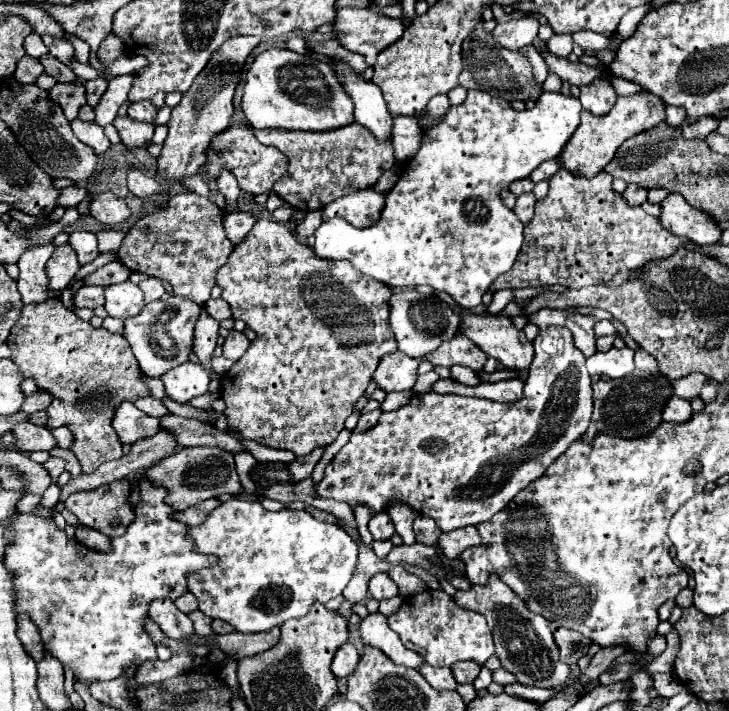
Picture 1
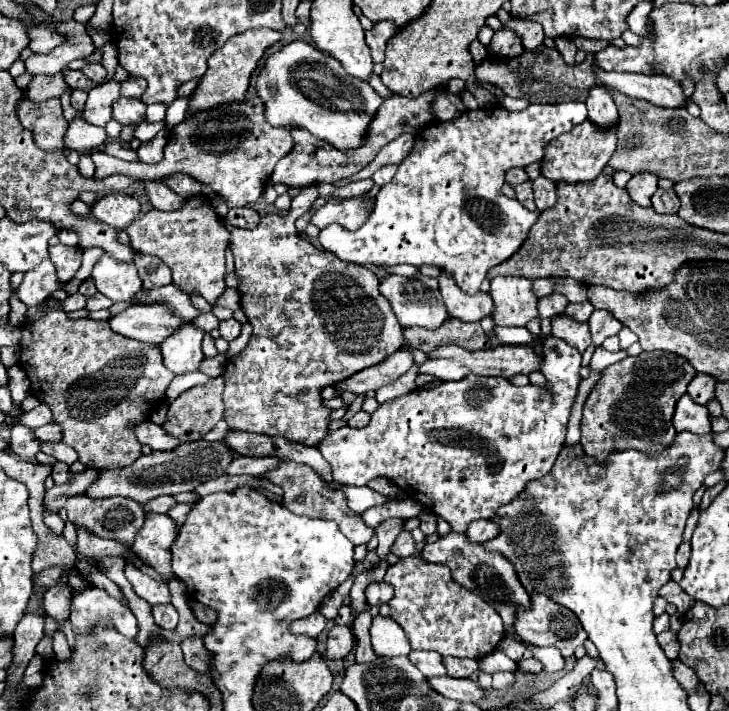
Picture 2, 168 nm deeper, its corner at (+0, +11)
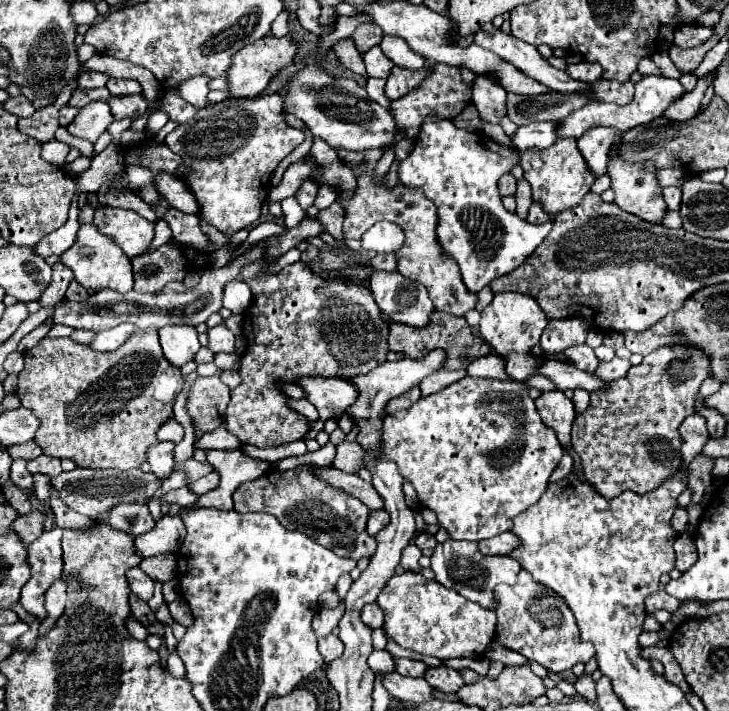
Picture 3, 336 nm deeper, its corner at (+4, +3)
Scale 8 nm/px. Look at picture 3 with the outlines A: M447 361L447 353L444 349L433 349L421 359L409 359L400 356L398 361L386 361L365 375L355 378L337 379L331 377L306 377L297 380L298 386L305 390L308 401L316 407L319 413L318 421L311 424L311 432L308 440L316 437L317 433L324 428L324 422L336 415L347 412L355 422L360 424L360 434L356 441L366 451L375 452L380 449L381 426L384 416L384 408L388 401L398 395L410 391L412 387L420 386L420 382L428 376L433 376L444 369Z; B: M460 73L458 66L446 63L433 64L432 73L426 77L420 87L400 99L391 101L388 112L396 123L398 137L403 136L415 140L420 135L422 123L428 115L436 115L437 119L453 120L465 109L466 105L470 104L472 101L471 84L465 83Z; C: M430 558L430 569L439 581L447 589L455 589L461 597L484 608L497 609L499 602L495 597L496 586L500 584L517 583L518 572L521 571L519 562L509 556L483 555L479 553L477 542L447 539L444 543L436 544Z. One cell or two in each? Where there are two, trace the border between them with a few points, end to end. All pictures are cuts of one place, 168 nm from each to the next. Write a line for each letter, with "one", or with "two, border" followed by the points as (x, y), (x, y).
A: two, border (351, 379), (351, 382), (357, 389), (358, 396), (347, 411)
B: one
C: one

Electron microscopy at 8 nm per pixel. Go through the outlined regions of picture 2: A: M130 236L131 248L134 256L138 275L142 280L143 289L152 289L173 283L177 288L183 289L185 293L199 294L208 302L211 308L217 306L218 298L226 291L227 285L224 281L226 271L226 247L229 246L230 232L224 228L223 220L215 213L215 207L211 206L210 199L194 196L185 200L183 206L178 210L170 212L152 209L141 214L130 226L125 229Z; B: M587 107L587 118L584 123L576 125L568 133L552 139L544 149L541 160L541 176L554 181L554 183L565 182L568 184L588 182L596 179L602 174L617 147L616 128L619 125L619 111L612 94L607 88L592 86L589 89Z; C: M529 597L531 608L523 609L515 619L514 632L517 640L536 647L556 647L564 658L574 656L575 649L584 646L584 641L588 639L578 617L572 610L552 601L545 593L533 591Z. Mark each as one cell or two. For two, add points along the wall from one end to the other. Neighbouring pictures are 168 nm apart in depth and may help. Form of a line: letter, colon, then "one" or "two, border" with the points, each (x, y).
A: two, border (135, 252), (148, 252), (156, 255), (171, 270), (173, 282)
B: two, border (587, 117), (599, 128), (615, 129)
C: one

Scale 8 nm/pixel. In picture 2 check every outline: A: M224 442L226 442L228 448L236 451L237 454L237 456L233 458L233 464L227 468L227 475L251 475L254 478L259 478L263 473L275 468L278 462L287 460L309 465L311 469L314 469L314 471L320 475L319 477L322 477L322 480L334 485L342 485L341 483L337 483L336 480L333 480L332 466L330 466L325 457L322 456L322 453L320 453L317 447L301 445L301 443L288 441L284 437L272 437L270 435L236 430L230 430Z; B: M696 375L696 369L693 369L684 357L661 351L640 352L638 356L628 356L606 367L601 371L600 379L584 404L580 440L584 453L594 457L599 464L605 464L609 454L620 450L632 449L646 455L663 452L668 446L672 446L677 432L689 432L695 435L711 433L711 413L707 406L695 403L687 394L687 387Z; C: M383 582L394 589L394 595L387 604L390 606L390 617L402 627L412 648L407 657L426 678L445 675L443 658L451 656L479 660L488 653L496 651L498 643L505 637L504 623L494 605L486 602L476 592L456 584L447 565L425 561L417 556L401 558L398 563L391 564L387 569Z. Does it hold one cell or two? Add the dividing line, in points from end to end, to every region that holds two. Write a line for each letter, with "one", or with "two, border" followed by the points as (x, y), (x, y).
A: two, border (237, 455), (260, 457), (283, 459)
B: two, border (686, 394), (676, 402), (672, 413), (672, 423), (677, 431)
C: two, border (412, 650), (432, 650), (437, 652), (442, 658)

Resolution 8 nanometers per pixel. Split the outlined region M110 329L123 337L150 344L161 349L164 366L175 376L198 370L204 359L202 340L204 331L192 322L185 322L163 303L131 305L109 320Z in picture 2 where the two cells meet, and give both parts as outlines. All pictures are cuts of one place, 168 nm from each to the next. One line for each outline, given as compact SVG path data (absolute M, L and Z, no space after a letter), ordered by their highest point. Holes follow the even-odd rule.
M163 303L131 305L109 320L110 329L123 337L159 348L181 325L183 318Z
M185 322L181 328L160 345L164 366L175 376L198 370L204 359L202 340L204 331L192 322Z

